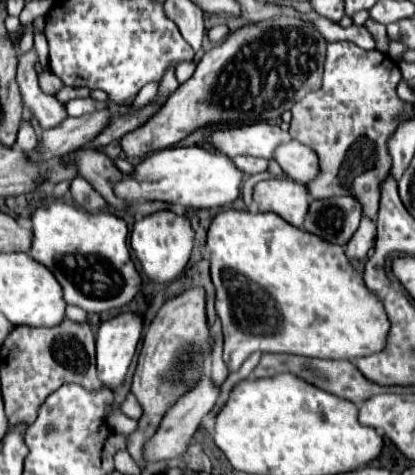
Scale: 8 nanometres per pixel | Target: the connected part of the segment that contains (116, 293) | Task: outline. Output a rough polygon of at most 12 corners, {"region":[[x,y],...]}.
{"region":[[64,199],[32,213],[30,257],[88,313],[140,291],[126,221]]}

